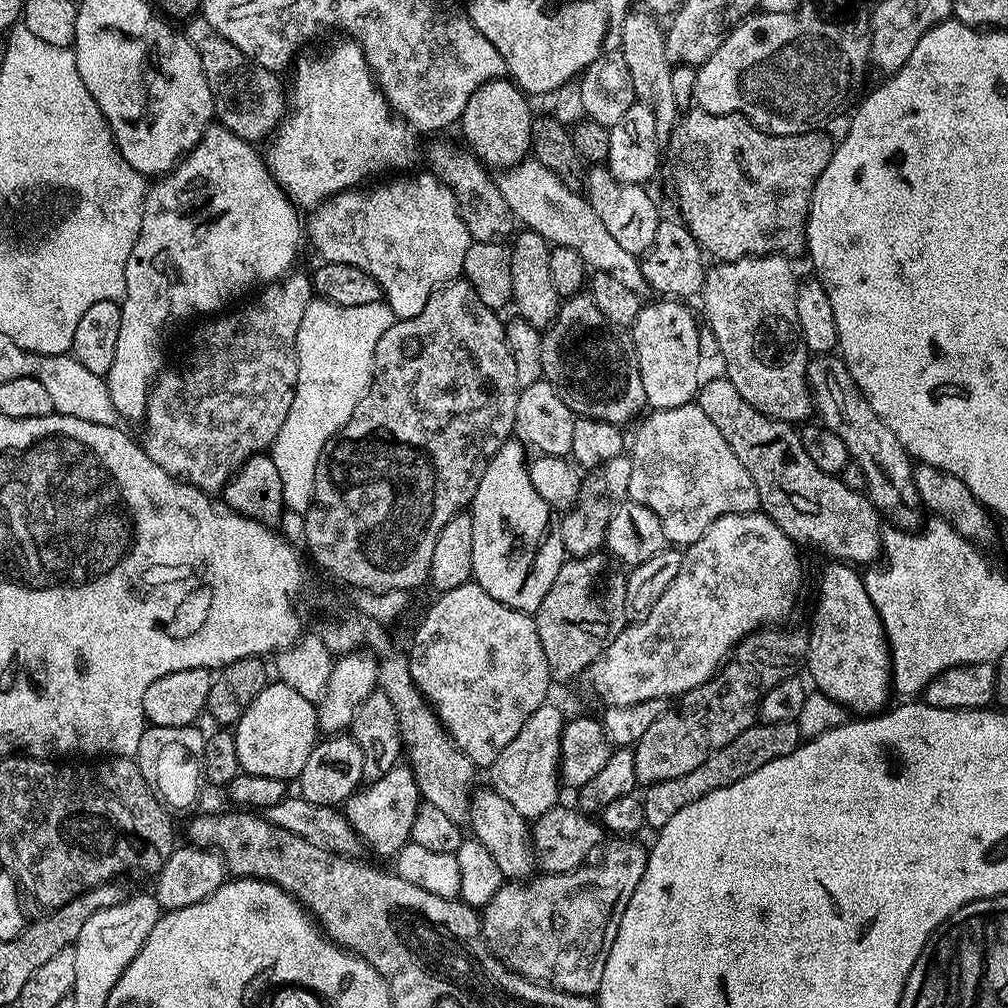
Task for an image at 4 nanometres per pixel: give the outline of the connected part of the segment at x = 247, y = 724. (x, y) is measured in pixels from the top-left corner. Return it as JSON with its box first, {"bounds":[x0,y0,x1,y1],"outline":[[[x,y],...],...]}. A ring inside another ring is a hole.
{"bounds":[234,682,318,781],"outline":[[[269,682],[262,694],[246,706],[246,714],[234,725],[234,735],[243,771],[262,774],[262,778],[295,781],[302,774],[302,766],[306,766],[306,758],[310,758],[310,750],[318,743],[316,704],[290,690],[290,686]]]}

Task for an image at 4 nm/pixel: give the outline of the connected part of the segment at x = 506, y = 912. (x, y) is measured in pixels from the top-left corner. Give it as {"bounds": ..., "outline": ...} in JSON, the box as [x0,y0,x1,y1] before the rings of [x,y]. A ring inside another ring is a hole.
{"bounds":[480,839,649,997],"outline":[[[639,839],[610,840],[603,845],[597,864],[589,863],[572,872],[536,874],[527,882],[505,882],[500,885],[500,889],[482,909],[480,930],[484,933],[488,949],[501,964],[528,980],[535,980],[575,996],[595,997],[599,993],[602,970],[606,966],[610,946],[618,934],[618,922],[622,922],[626,902],[630,902],[638,882],[642,882],[649,854],[649,849],[645,845],[643,848]]]}

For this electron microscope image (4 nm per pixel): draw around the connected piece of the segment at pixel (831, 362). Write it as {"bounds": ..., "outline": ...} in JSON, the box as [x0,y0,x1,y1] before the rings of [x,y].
{"bounds":[808,354,921,529],"outline":[[[820,354],[808,364],[808,386],[819,421],[842,439],[848,455],[866,474],[866,494],[878,512],[895,527],[913,529],[920,518],[921,502],[913,480],[913,461],[882,418],[874,413],[858,390],[843,359],[836,354]]]}

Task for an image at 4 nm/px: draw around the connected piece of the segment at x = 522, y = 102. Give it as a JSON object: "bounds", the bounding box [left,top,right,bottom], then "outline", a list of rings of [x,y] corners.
{"bounds":[458,78,534,170],"outline":[[[508,78],[486,82],[470,94],[470,102],[466,102],[466,110],[460,115],[458,129],[464,135],[463,143],[481,164],[492,170],[513,168],[531,153],[534,112],[528,103],[529,97]]]}

